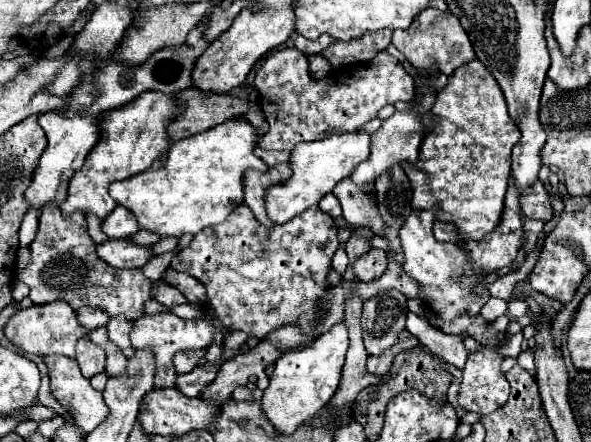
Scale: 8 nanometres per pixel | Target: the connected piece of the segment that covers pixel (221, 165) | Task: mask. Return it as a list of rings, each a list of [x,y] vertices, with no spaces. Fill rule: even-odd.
[[[231,118],[201,134],[169,146],[163,166],[153,166],[123,182],[113,182],[109,194],[117,204],[129,208],[139,226],[161,236],[197,234],[207,226],[223,222],[233,208],[243,204],[243,174],[247,170],[267,172],[269,166],[255,156],[259,130],[243,118]]]

